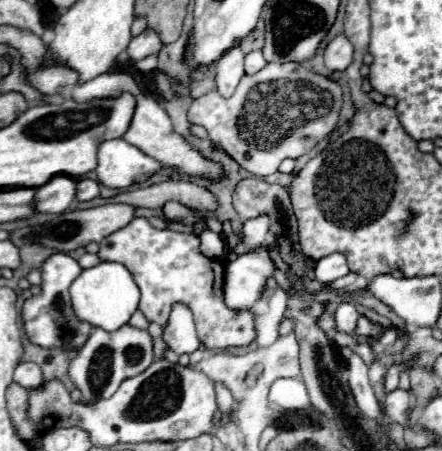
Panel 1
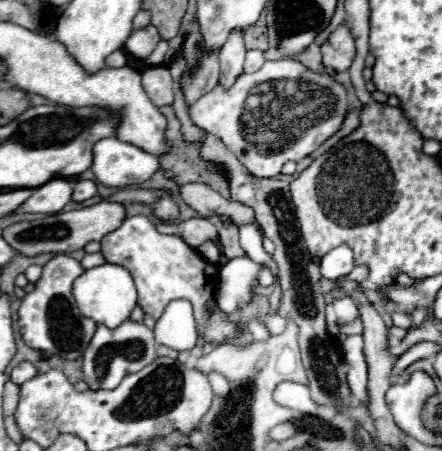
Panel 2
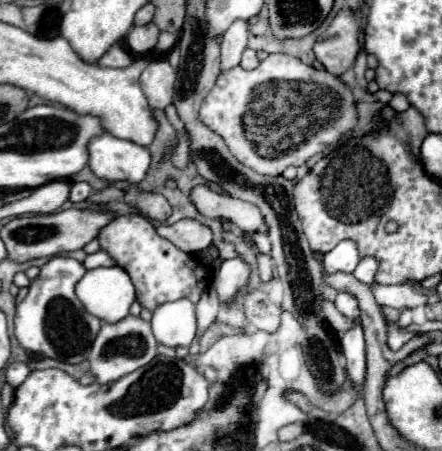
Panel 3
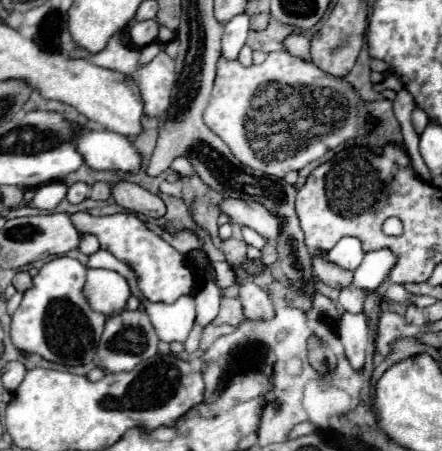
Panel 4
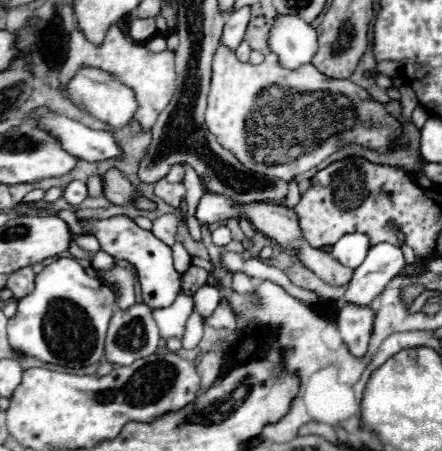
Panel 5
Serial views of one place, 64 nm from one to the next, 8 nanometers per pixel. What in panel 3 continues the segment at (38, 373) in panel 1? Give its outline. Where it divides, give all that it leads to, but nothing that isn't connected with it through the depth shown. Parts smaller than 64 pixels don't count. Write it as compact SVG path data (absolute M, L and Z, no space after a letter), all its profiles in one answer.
M14 362L14 364L10 364L8 370L6 370L6 382L12 384L14 388L18 388L18 386L28 378L30 372L32 372L32 370L30 370L30 366L28 366L26 362Z

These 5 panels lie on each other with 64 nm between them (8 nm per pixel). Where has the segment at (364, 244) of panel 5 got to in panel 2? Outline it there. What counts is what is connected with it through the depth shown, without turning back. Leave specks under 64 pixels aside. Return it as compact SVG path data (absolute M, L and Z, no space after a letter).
M338 246L320 260L320 276L328 280L346 276L350 274L352 268L354 268L354 260L352 260L352 250L348 246Z

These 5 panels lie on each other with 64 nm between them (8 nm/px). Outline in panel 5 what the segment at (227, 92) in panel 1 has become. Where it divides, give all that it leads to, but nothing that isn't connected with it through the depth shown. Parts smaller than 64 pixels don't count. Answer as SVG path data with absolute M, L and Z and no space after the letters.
M240 8L236 12L232 12L224 24L224 34L222 34L222 44L230 50L236 50L240 46L240 42L244 40L244 32L248 28L248 20L250 20L250 8Z

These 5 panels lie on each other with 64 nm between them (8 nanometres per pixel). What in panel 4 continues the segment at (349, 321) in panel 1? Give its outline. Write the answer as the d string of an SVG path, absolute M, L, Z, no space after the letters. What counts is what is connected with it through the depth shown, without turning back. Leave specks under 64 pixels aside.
M352 284L352 286L348 286L348 288L344 288L344 290L340 292L338 308L340 308L342 312L352 312L352 314L356 314L356 312L362 312L362 302L364 302L362 290Z

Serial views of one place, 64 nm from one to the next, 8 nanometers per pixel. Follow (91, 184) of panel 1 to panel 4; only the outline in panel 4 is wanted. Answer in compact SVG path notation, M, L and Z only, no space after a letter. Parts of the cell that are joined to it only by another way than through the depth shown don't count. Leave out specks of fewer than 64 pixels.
M76 182L68 188L68 196L66 200L72 202L72 204L80 204L82 200L86 200L90 196L90 186L84 184L84 182Z

